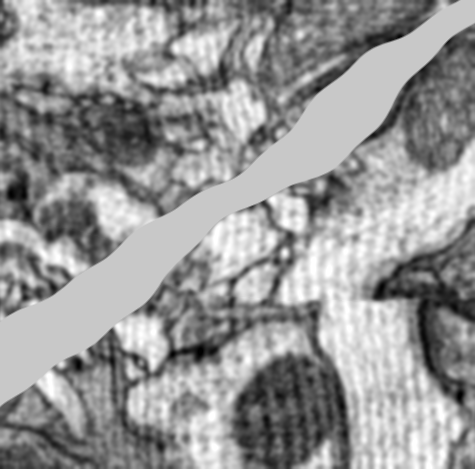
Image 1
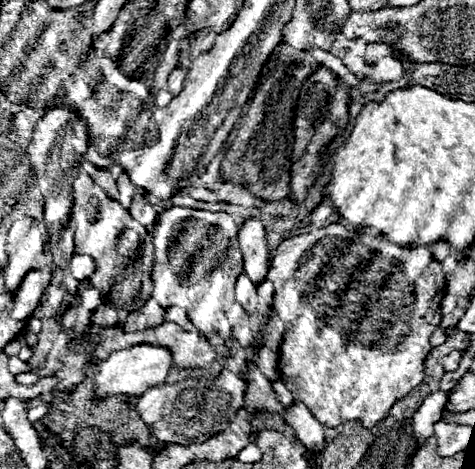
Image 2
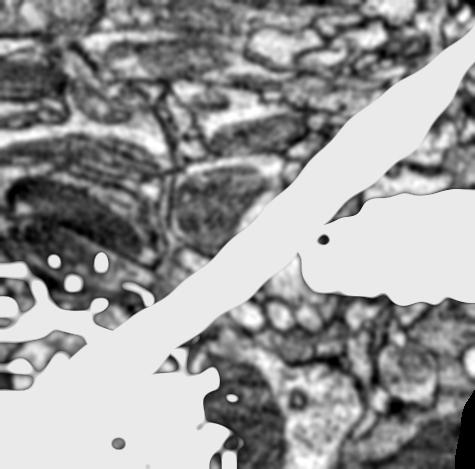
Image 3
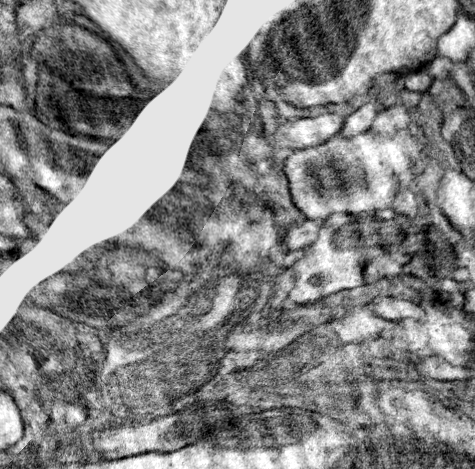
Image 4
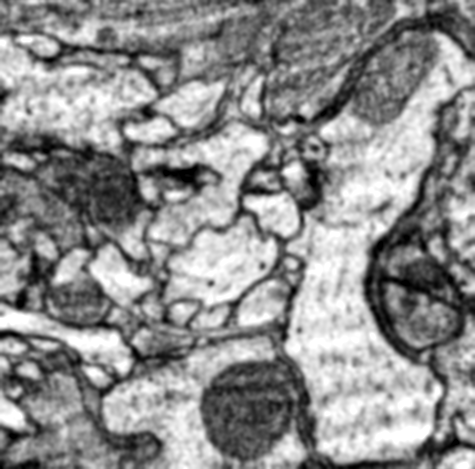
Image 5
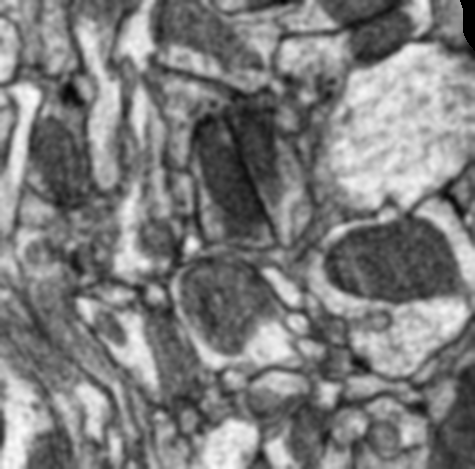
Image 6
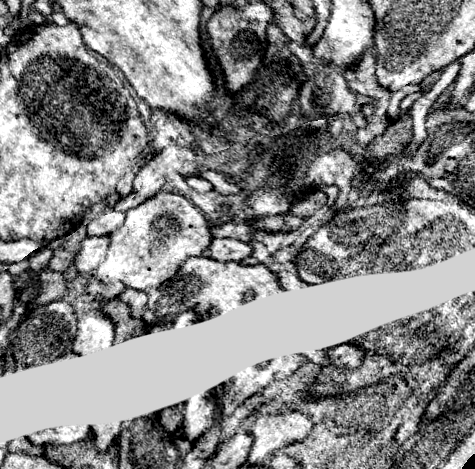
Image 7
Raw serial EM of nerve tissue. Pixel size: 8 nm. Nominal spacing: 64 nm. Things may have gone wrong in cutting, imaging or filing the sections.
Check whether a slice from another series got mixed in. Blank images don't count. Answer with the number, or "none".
none

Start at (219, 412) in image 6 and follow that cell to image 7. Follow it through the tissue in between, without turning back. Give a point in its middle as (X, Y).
(138, 300)

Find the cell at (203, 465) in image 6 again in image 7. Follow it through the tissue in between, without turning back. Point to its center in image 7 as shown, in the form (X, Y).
(93, 339)

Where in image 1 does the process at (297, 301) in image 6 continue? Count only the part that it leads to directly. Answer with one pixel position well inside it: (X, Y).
(253, 290)

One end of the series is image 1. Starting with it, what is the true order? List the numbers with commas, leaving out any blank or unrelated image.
1, 5, 7, 4, 2, 3, 6

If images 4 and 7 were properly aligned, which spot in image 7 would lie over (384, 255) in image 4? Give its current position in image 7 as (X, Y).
(189, 411)

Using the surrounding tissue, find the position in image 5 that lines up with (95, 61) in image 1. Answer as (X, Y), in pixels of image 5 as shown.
(88, 117)

